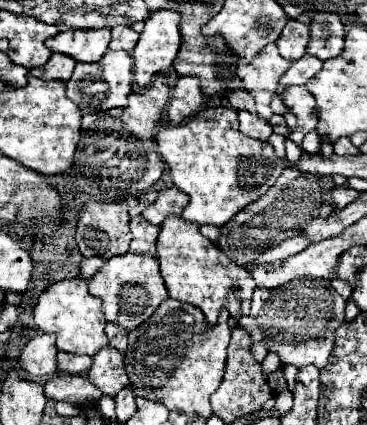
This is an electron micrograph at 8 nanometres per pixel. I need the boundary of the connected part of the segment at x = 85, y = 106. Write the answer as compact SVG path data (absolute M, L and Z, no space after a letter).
M107 50L99 62L79 62L71 80L67 82L67 96L81 108L83 114L105 112L117 106L127 106L127 96L133 90L133 58L129 52Z

